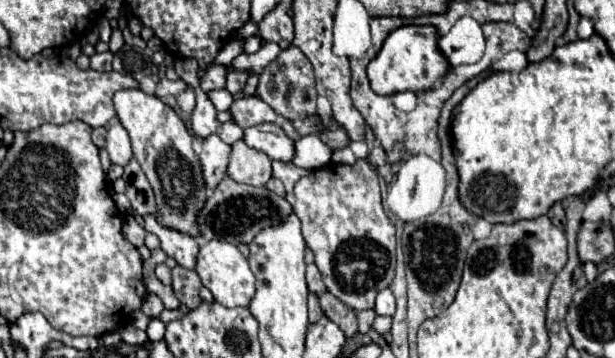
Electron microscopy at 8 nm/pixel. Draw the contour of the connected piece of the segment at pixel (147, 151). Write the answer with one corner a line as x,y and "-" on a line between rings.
121,90
115,94
113,102
121,124
131,136
133,156
143,166
143,172
155,192
155,202
159,206
159,214
155,214
157,222
165,228
189,234
191,238
199,238
195,218
203,208
203,202
207,202
207,188
199,158
191,146
193,138
185,122
161,98
149,96
141,90

